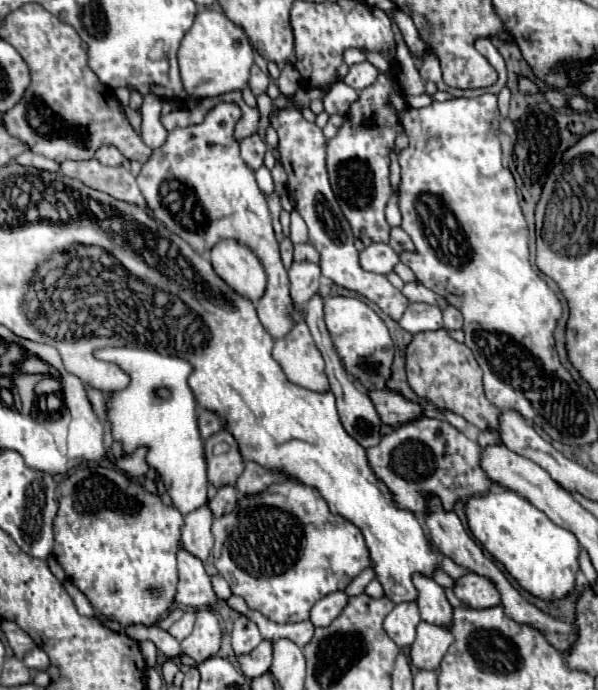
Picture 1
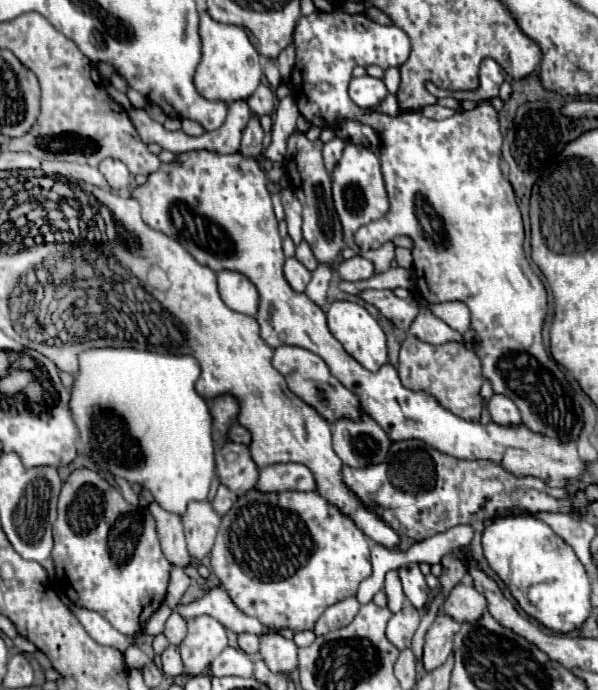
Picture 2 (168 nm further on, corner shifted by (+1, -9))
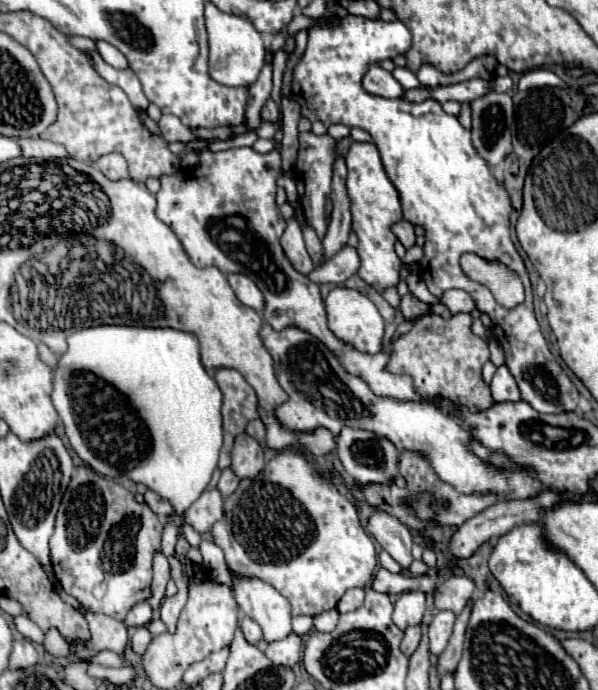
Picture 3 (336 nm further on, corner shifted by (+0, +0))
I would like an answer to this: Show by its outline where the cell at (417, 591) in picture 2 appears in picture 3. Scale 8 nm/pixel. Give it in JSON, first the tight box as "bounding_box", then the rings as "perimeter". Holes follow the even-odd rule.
{"bounding_box":[367,510,413,570],"perimeter":[[[375,510],[375,514],[369,518],[367,530],[375,536],[375,540],[381,544],[383,550],[391,554],[391,558],[403,568],[409,570],[413,556],[411,556],[411,532],[405,524],[401,524],[397,518],[393,518],[387,512]]]}

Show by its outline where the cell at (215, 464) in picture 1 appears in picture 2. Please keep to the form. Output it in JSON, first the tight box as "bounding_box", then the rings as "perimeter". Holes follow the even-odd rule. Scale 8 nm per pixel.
{"bounding_box":[216,441,260,491],"perimeter":[[[232,441],[216,453],[216,469],[220,481],[230,487],[230,491],[250,491],[260,473],[250,457],[248,447]]]}

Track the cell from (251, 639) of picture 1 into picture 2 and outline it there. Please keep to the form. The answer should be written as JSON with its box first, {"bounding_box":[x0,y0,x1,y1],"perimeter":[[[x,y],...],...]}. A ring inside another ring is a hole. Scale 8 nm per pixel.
{"bounding_box":[238,633,260,655],"perimeter":[[[242,633],[242,635],[238,637],[238,645],[240,645],[240,649],[242,649],[242,651],[246,651],[248,655],[252,655],[252,653],[256,653],[256,651],[258,651],[260,641],[258,641],[258,635]]]}

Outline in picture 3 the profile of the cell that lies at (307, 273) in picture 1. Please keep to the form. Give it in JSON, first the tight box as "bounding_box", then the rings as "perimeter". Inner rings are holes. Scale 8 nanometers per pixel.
{"bounding_box":[281,218,315,274],"perimeter":[[[291,218],[287,222],[287,228],[281,236],[281,246],[289,258],[289,262],[293,264],[293,268],[301,274],[309,274],[315,266],[305,250],[305,242],[303,242],[303,234],[301,234],[301,228],[299,228],[299,222],[295,218]]]}

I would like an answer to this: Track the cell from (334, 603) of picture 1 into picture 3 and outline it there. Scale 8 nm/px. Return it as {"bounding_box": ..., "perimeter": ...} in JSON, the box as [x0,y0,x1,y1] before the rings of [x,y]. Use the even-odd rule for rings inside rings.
{"bounding_box":[337,588,363,614],"perimeter":[[[353,588],[353,590],[347,590],[345,596],[341,598],[341,602],[337,602],[337,610],[339,614],[347,614],[351,610],[357,610],[361,604],[363,604],[363,588]]]}

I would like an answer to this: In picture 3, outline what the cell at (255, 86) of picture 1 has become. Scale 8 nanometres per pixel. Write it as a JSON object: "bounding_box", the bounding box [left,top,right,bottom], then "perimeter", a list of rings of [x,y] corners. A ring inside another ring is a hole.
{"bounding_box":[261,98,279,122],"perimeter":[[[269,98],[269,100],[265,102],[265,106],[263,106],[261,118],[263,118],[263,120],[269,120],[269,122],[277,122],[277,116],[279,116],[279,108],[277,108],[277,104]]]}

